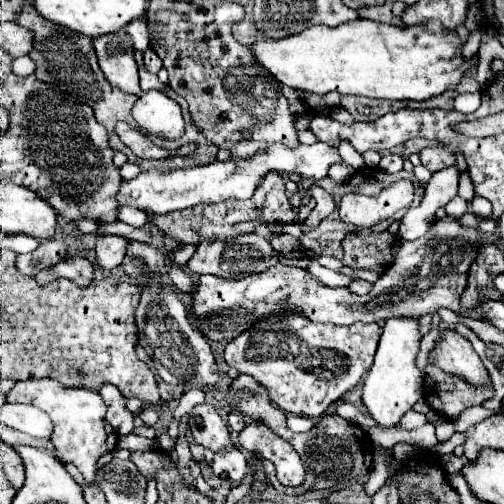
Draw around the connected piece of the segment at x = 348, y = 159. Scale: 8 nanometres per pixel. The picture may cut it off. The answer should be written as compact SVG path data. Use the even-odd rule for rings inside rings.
M341 141L341 143L339 143L339 151L341 151L341 155L343 155L343 161L345 161L347 165L351 165L353 169L363 169L363 167L365 167L363 157L349 145L349 141Z

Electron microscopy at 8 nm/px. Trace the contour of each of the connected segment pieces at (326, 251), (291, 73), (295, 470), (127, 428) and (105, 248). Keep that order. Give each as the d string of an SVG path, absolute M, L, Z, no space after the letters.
M335 211L315 229L309 229L301 235L301 247L313 251L315 255L331 255L335 259L343 259L341 241L349 231L353 231L353 227L343 223Z
M355 19L341 23L337 27L313 25L297 35L289 35L283 39L269 39L259 33L255 43L249 47L253 59L265 67L279 83L307 93L325 95L329 91L337 91L341 95L365 95L373 99L415 99L423 101L433 95L441 95L443 91L455 87L461 75L471 67L469 61L461 57L461 41L457 33L445 33L437 21L427 23L427 27L395 27L383 25L369 19Z
M251 421L241 433L239 443L253 455L261 455L275 465L277 479L283 485L301 485L305 479L305 471L297 451L289 445L289 441L277 437L271 429L259 425L259 421Z
M103 385L99 389L99 395L103 397L105 405L107 405L107 413L105 413L105 421L119 431L119 435L129 435L133 429L133 413L129 413L125 409L125 397L119 393L117 387L113 385Z
M115 235L99 237L97 247L95 247L97 265L105 271L117 267L125 257L125 241L127 241L125 237L115 237Z

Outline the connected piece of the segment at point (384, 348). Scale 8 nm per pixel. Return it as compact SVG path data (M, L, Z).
M389 319L383 327L375 361L363 381L361 401L367 407L367 413L381 427L395 427L401 421L401 417L409 409L413 409L413 405L419 399L423 399L423 373L415 367L415 355L419 351L421 341L417 329L417 319Z

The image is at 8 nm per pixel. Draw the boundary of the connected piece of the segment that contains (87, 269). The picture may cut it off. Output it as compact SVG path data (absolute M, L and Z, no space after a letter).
M81 255L65 257L63 261L49 267L47 271L49 271L51 279L65 277L65 279L71 279L73 283L77 283L79 287L87 287L91 283L91 279L93 279L93 265Z

